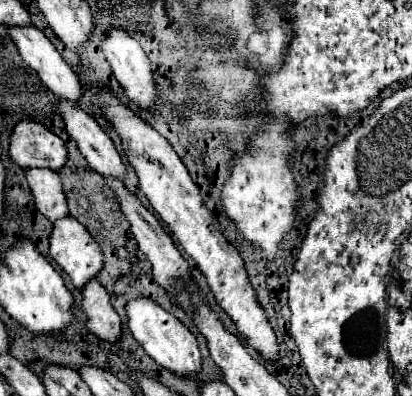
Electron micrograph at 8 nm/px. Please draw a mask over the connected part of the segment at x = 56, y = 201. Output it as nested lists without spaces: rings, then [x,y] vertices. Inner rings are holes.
[[[27,168],[25,178],[29,182],[35,208],[45,218],[55,222],[57,218],[67,216],[67,200],[57,172],[49,168]]]

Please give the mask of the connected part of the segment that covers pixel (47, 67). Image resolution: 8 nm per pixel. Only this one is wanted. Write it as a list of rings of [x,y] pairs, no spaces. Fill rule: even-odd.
[[[3,24],[7,28],[7,36],[13,40],[13,44],[17,46],[21,58],[25,60],[27,66],[31,66],[39,78],[43,80],[43,84],[59,98],[67,98],[67,100],[73,100],[73,102],[79,102],[81,98],[81,84],[75,76],[75,72],[71,70],[71,66],[61,58],[61,54],[55,50],[55,46],[47,40],[47,36],[37,30],[35,26],[9,26],[9,24]]]

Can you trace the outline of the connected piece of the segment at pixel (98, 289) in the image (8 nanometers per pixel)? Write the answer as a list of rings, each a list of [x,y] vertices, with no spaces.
[[[91,278],[81,290],[81,308],[87,314],[87,330],[97,334],[103,340],[115,342],[121,334],[121,318],[113,310],[105,288]]]

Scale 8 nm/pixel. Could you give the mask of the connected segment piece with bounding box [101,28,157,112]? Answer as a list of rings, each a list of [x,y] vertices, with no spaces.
[[[109,28],[109,30],[105,32],[101,50],[103,50],[107,62],[109,62],[111,68],[113,68],[113,76],[115,76],[117,82],[123,86],[127,98],[129,98],[133,104],[137,104],[139,108],[155,112],[157,86],[155,86],[155,80],[153,80],[153,74],[151,74],[151,62],[149,62],[149,58],[145,56],[145,52],[143,52],[143,48],[139,46],[139,42],[137,42],[135,38],[131,38],[123,28]]]

